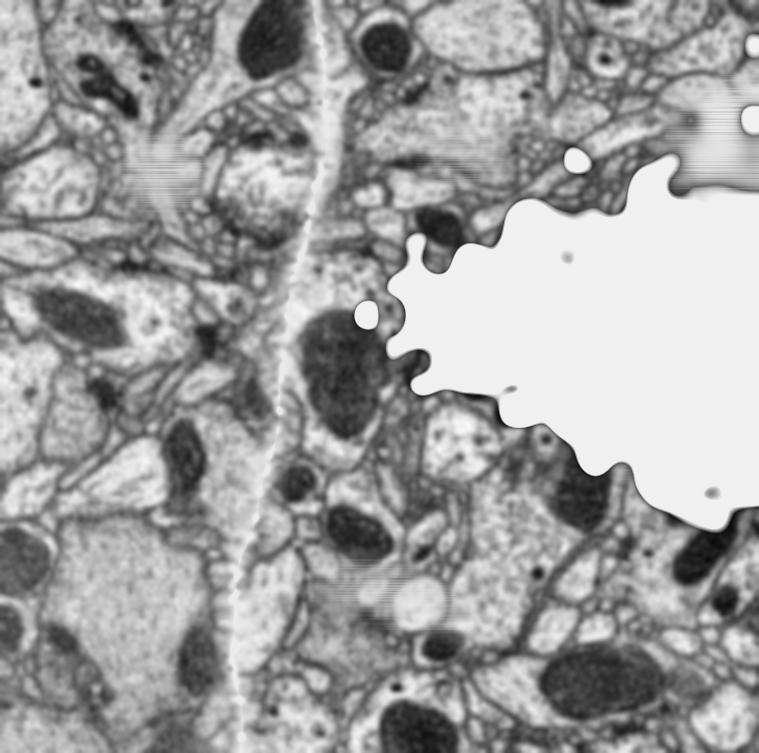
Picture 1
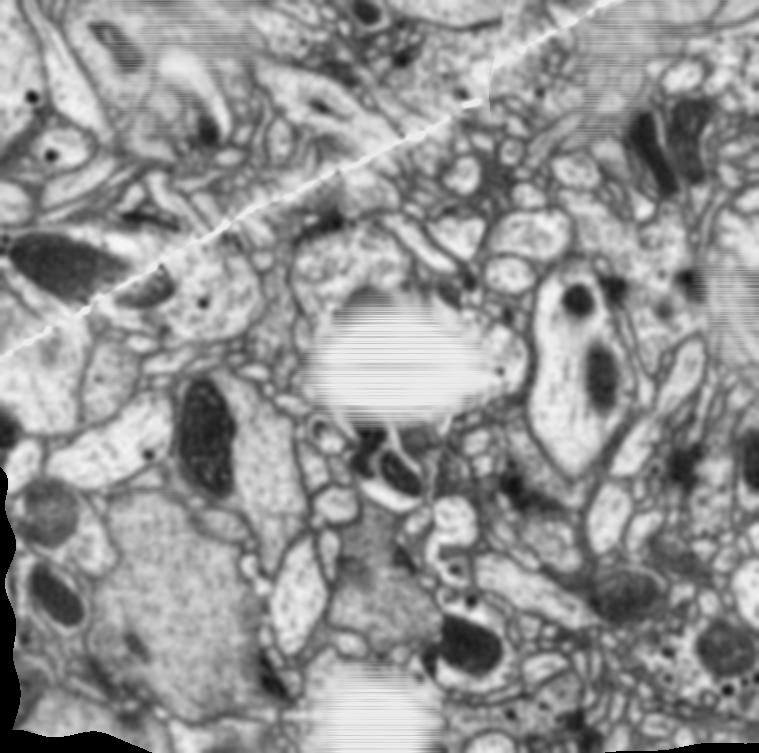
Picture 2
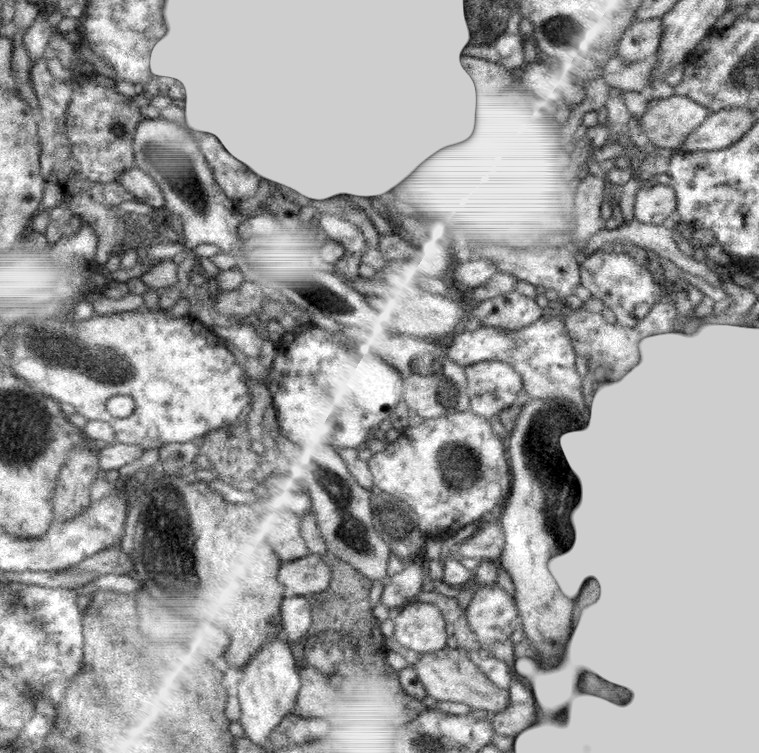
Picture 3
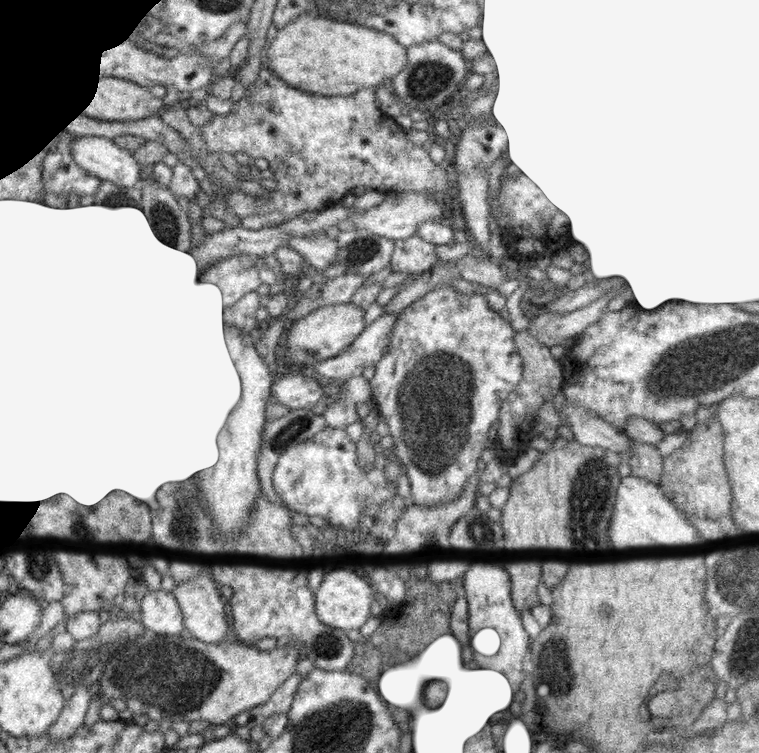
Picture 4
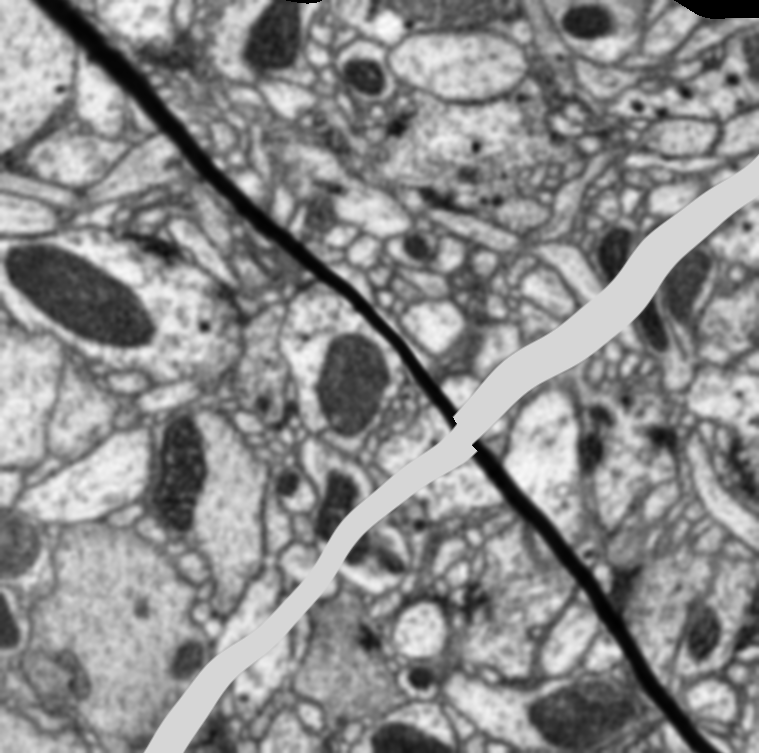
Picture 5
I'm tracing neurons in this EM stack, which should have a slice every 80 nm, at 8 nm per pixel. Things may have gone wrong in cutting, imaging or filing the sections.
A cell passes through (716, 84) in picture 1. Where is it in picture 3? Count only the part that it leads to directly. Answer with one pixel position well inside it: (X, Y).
(666, 122)

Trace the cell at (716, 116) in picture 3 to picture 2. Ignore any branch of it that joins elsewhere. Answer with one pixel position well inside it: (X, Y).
(744, 1)

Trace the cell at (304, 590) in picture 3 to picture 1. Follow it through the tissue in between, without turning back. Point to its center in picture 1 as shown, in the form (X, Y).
(321, 560)

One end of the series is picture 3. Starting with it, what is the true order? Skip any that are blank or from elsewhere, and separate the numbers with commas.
3, 2, 5, 4, 1

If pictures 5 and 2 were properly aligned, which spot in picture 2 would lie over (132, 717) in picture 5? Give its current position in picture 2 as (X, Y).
(199, 676)

